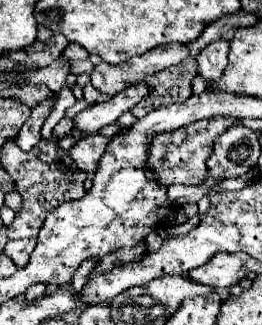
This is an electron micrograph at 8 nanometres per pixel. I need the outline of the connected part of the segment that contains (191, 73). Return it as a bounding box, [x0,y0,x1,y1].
[130,58,198,118]

